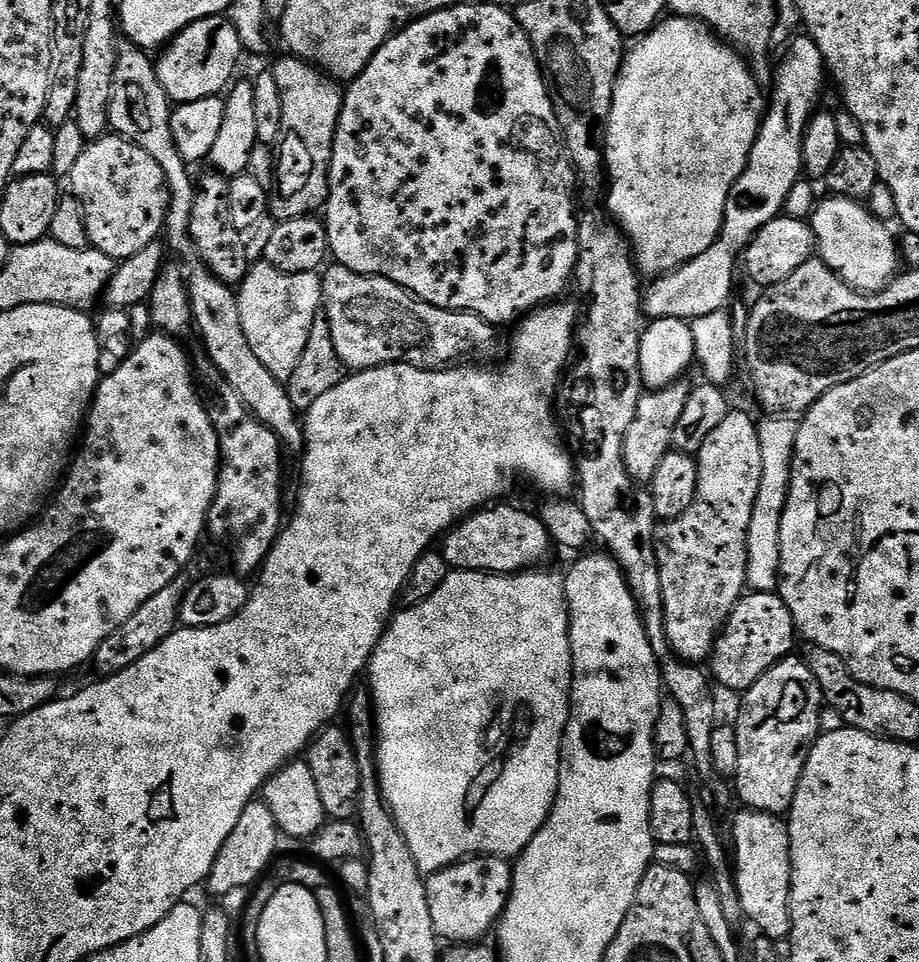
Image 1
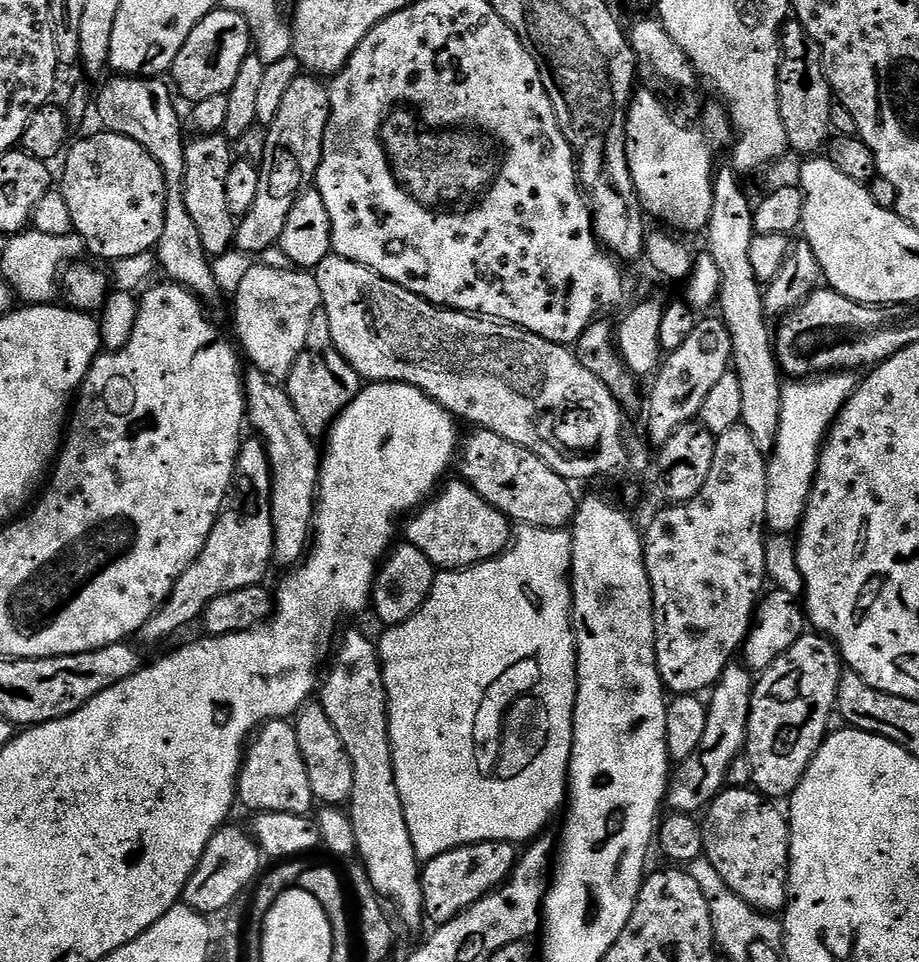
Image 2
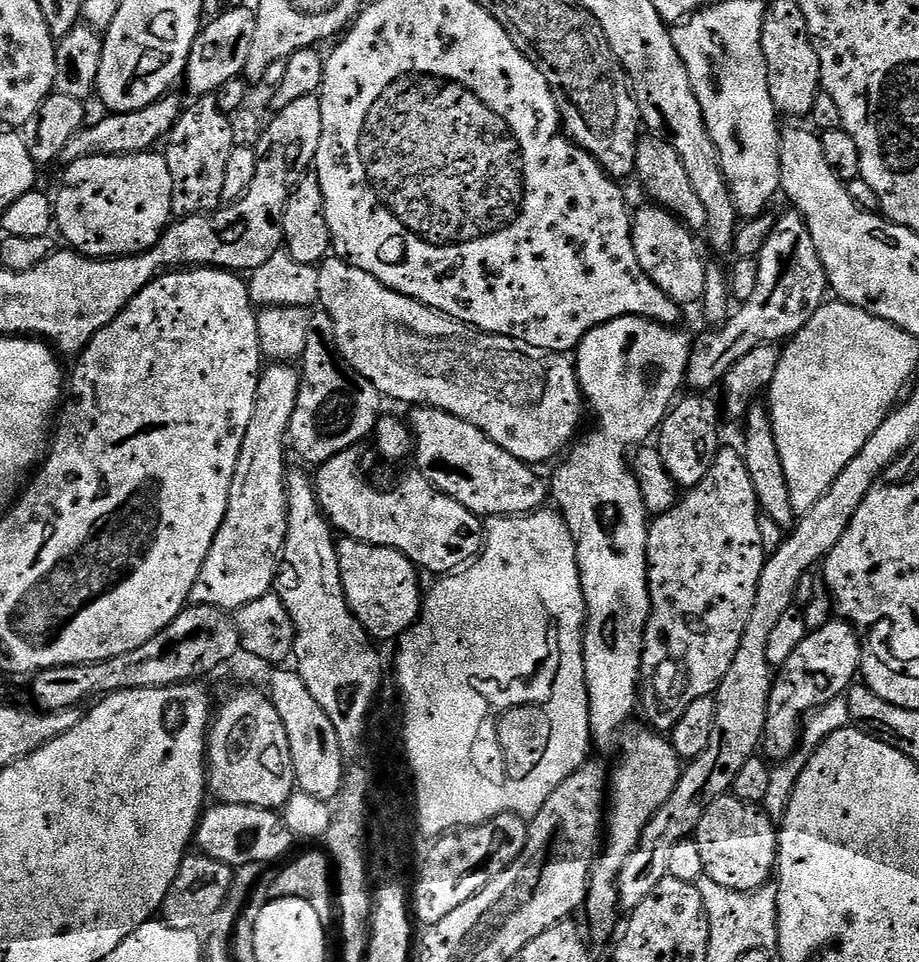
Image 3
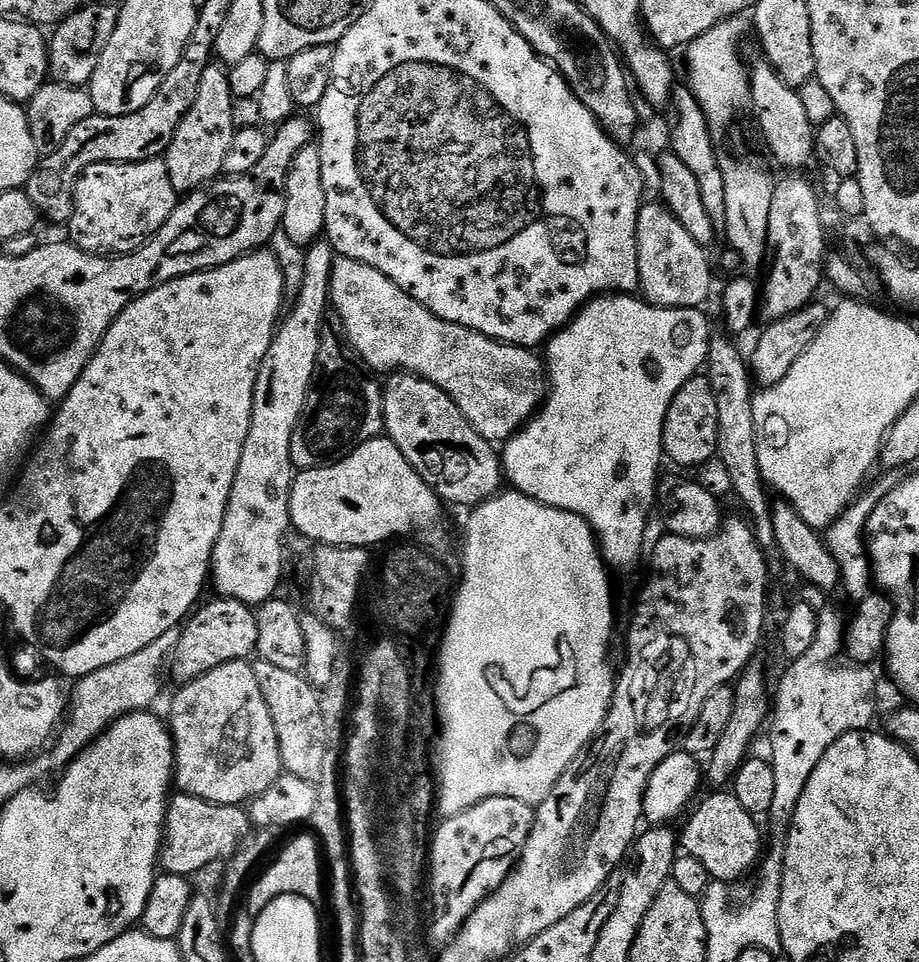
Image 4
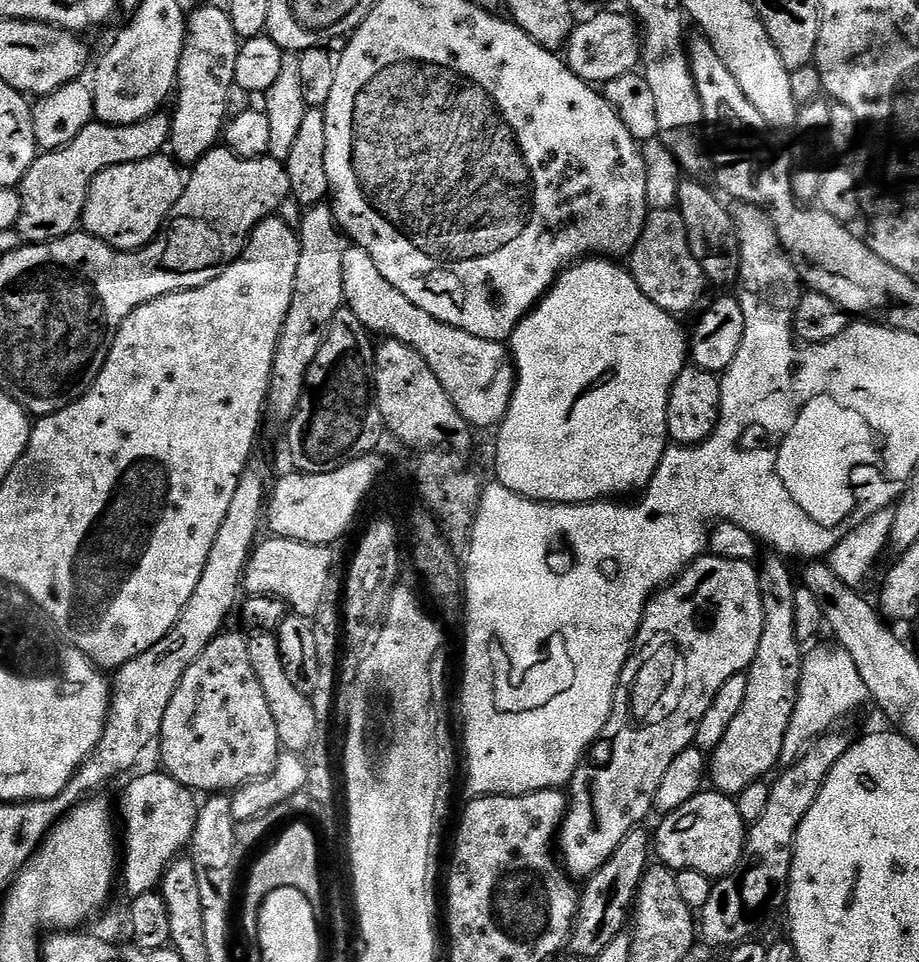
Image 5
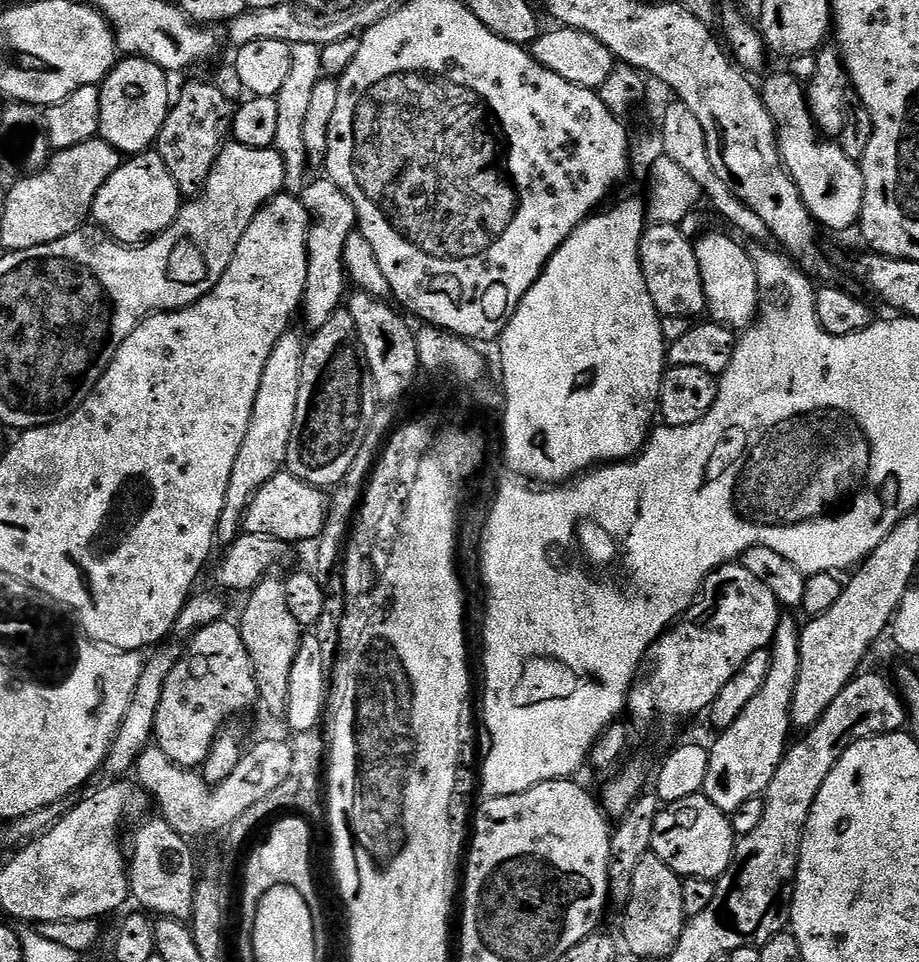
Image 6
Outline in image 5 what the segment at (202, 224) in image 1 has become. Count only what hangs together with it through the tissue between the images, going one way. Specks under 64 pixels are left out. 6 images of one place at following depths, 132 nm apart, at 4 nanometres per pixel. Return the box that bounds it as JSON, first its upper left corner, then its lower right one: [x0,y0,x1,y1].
[170,4,241,166]

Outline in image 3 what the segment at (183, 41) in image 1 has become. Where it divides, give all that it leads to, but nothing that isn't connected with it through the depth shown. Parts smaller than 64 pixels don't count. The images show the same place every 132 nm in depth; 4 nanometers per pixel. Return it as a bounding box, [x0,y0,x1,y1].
[186,7,256,97]

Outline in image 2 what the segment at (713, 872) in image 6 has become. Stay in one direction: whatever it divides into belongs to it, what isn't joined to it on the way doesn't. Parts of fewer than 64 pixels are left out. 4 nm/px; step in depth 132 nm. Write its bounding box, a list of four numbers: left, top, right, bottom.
[702,786,789,914]

